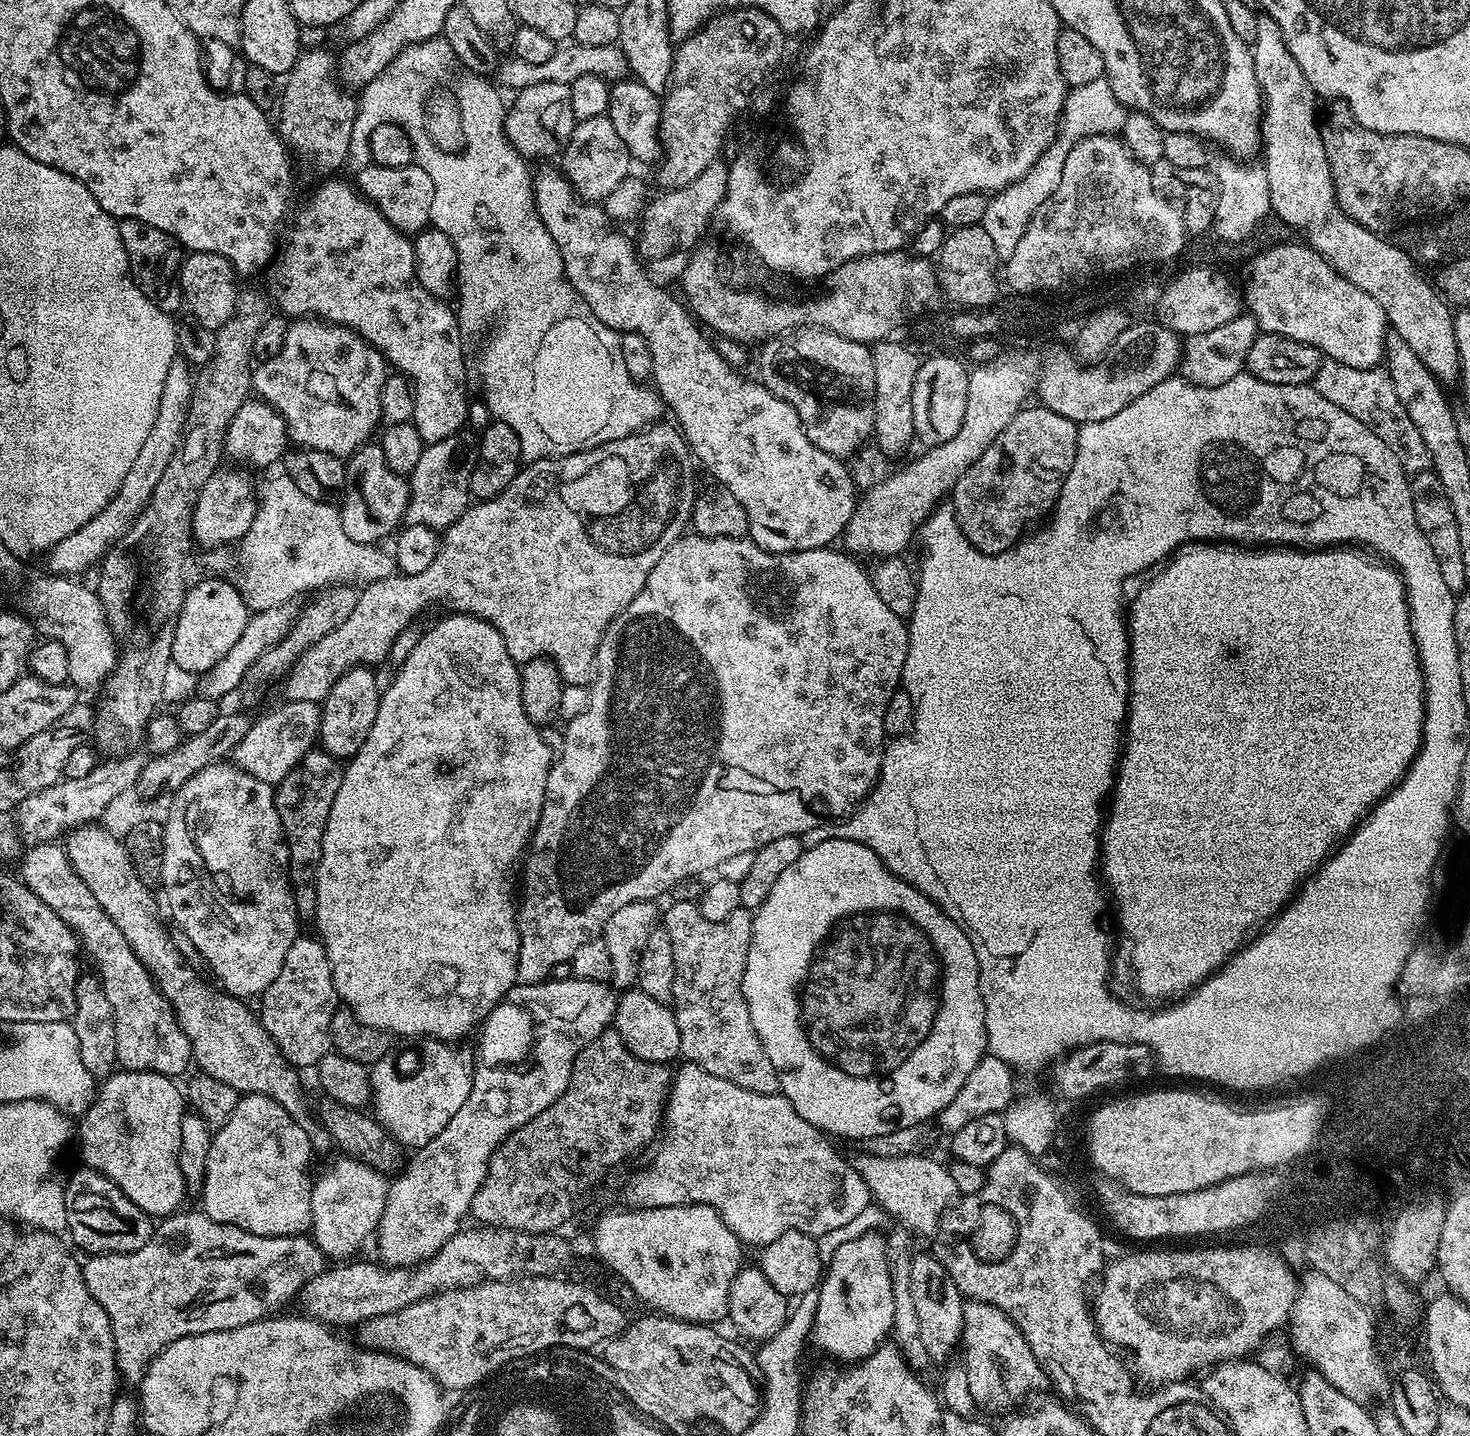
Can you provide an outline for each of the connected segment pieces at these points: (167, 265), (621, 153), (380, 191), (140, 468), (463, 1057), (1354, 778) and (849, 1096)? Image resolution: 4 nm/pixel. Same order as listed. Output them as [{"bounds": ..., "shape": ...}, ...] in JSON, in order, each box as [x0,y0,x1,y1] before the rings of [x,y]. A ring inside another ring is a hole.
[{"bounds":[119,218,184,314],"shape":[[[138,218],[120,220],[119,226],[128,268],[142,294],[146,294],[146,298],[150,298],[150,302],[154,302],[158,310],[176,314],[176,311],[182,308],[184,298],[180,289],[182,245],[173,236],[166,234],[166,230],[158,230],[158,226],[150,226],[150,222],[142,222]]]},{"bounds":[559,115,630,202],"shape":[[[607,115],[599,116],[598,118],[590,118],[589,120],[581,120],[572,129],[571,136],[568,137],[566,143],[563,145],[562,153],[564,152],[564,157],[561,158],[559,167],[562,169],[563,175],[568,177],[568,181],[572,184],[572,189],[576,192],[577,196],[580,197],[581,201],[584,202],[600,202],[605,198],[612,195],[614,186],[618,186],[618,182],[629,179],[630,172],[628,172],[628,164],[630,165],[630,157],[624,147],[622,138],[618,136],[618,130],[614,130],[612,123],[608,121]]]},{"bounds":[354,162,434,234],"shape":[[[413,162],[406,166],[372,163],[355,173],[354,184],[360,195],[369,200],[398,231],[415,234],[429,227],[434,202],[434,183],[430,182],[430,174],[426,174],[426,170],[422,170],[419,163]]]},{"bounds":[46,358,194,577],"shape":[[[182,358],[173,360],[163,382],[158,414],[151,427],[151,433],[146,436],[145,442],[142,442],[142,450],[138,450],[138,455],[131,463],[130,469],[122,474],[120,487],[112,495],[106,507],[96,516],[92,516],[90,522],[86,522],[86,526],[82,526],[77,532],[72,532],[65,540],[48,549],[46,559],[48,559],[49,573],[71,577],[73,574],[80,574],[76,572],[86,571],[92,563],[93,567],[103,560],[105,552],[131,528],[133,521],[145,508],[155,486],[158,486],[171,455],[180,445],[189,414],[189,403],[192,401],[193,386],[194,376],[188,362]]]},{"bounds":[371,1038,474,1150],"shape":[[[424,1038],[420,1044],[420,1065],[407,1076],[400,1072],[395,1055],[383,1056],[371,1065],[371,1111],[397,1144],[417,1150],[441,1134],[450,1118],[457,1114],[470,1094],[474,1060],[464,1052],[455,1052],[451,1043],[435,1038]]]},{"bounds":[1102,542,1424,1002],"shape":[[[1193,542],[1193,543],[1191,543],[1191,544],[1189,544],[1189,545],[1187,545],[1187,548],[1186,548],[1186,550],[1184,550],[1184,551],[1181,551],[1181,552],[1180,552],[1180,553],[1179,553],[1179,556],[1180,556],[1180,555],[1181,555],[1181,556],[1180,556],[1180,560],[1176,560],[1176,559],[1173,559],[1173,560],[1172,560],[1172,561],[1171,561],[1171,563],[1170,563],[1170,562],[1168,562],[1168,563],[1165,563],[1165,564],[1164,564],[1164,565],[1163,565],[1163,567],[1161,567],[1161,568],[1160,568],[1160,569],[1159,569],[1159,571],[1157,571],[1157,572],[1156,572],[1156,573],[1155,573],[1155,575],[1156,575],[1156,574],[1157,574],[1157,576],[1156,576],[1156,577],[1154,577],[1154,578],[1153,578],[1153,580],[1151,580],[1151,579],[1149,579],[1149,580],[1148,580],[1148,581],[1147,581],[1147,583],[1145,583],[1145,586],[1144,586],[1144,589],[1142,589],[1142,590],[1141,590],[1141,592],[1139,592],[1139,593],[1138,593],[1138,594],[1137,594],[1137,595],[1136,595],[1136,596],[1133,596],[1133,597],[1131,597],[1131,600],[1130,600],[1130,611],[1129,611],[1129,612],[1128,612],[1128,613],[1127,613],[1127,616],[1126,616],[1126,627],[1127,627],[1127,629],[1128,629],[1128,642],[1129,642],[1129,645],[1130,645],[1130,695],[1129,695],[1129,698],[1128,698],[1128,715],[1127,715],[1127,717],[1126,717],[1126,743],[1125,743],[1125,744],[1124,744],[1124,745],[1123,745],[1123,748],[1122,748],[1122,755],[1121,755],[1121,757],[1120,757],[1120,759],[1119,759],[1119,761],[1118,761],[1118,775],[1117,775],[1117,776],[1116,776],[1116,777],[1115,777],[1115,780],[1114,780],[1114,791],[1113,791],[1113,792],[1112,792],[1112,793],[1111,793],[1111,796],[1110,796],[1110,811],[1109,811],[1109,812],[1108,812],[1108,813],[1107,813],[1107,816],[1106,816],[1106,823],[1105,823],[1105,824],[1104,824],[1104,825],[1103,825],[1103,828],[1102,828],[1102,876],[1103,876],[1103,879],[1104,879],[1104,880],[1105,880],[1105,881],[1106,881],[1106,888],[1107,888],[1107,891],[1108,891],[1108,888],[1109,888],[1109,890],[1110,890],[1110,891],[1112,891],[1112,900],[1113,900],[1113,902],[1114,902],[1114,903],[1116,903],[1116,913],[1115,913],[1115,914],[1114,914],[1114,920],[1115,920],[1115,923],[1116,923],[1116,924],[1117,924],[1117,925],[1118,925],[1118,932],[1119,932],[1119,934],[1120,934],[1120,935],[1124,935],[1124,940],[1125,940],[1125,942],[1126,942],[1126,943],[1128,943],[1128,956],[1129,956],[1129,958],[1130,958],[1130,959],[1132,959],[1132,968],[1133,968],[1133,970],[1134,970],[1134,971],[1136,971],[1136,984],[1137,984],[1137,986],[1138,986],[1138,987],[1140,987],[1140,992],[1141,992],[1141,994],[1142,994],[1142,995],[1144,995],[1144,996],[1149,996],[1149,998],[1150,998],[1150,999],[1152,999],[1152,1000],[1168,1000],[1168,1001],[1164,1001],[1164,1002],[1172,1002],[1172,1001],[1175,1001],[1175,1000],[1176,1000],[1176,999],[1177,999],[1177,998],[1183,998],[1183,997],[1185,997],[1185,996],[1187,996],[1187,995],[1188,995],[1188,993],[1189,993],[1189,992],[1191,992],[1191,991],[1193,991],[1193,990],[1195,990],[1195,989],[1197,989],[1197,988],[1199,988],[1199,987],[1200,987],[1200,985],[1201,985],[1201,984],[1203,984],[1203,983],[1204,983],[1204,981],[1205,981],[1205,980],[1207,980],[1207,979],[1208,979],[1208,977],[1210,977],[1210,976],[1213,976],[1213,975],[1214,975],[1214,974],[1215,974],[1215,973],[1216,973],[1216,972],[1218,972],[1218,971],[1220,971],[1220,969],[1221,969],[1221,968],[1223,968],[1223,967],[1224,967],[1224,965],[1225,965],[1225,964],[1227,964],[1227,963],[1228,963],[1228,961],[1229,961],[1229,960],[1231,960],[1231,959],[1232,959],[1232,957],[1233,957],[1233,956],[1235,956],[1235,955],[1236,955],[1236,953],[1237,953],[1237,952],[1239,952],[1239,951],[1240,951],[1240,949],[1241,949],[1241,948],[1243,948],[1243,947],[1245,947],[1245,945],[1247,945],[1247,944],[1248,944],[1248,943],[1249,943],[1249,941],[1251,941],[1251,940],[1252,940],[1252,939],[1253,939],[1253,937],[1255,937],[1255,936],[1256,936],[1256,935],[1257,935],[1257,933],[1259,933],[1259,932],[1260,932],[1260,931],[1261,931],[1261,929],[1263,929],[1263,928],[1264,928],[1264,927],[1265,927],[1265,925],[1267,925],[1267,924],[1268,924],[1268,923],[1269,923],[1269,921],[1271,921],[1271,920],[1272,920],[1272,919],[1273,919],[1273,918],[1275,918],[1275,917],[1277,917],[1277,916],[1279,916],[1279,915],[1280,915],[1280,913],[1281,913],[1281,911],[1282,911],[1282,909],[1283,909],[1283,908],[1284,908],[1284,907],[1285,907],[1285,905],[1287,905],[1287,904],[1288,904],[1288,903],[1289,903],[1289,901],[1291,901],[1291,900],[1292,900],[1292,899],[1293,899],[1293,897],[1295,897],[1295,896],[1296,896],[1296,895],[1297,895],[1297,892],[1298,892],[1298,889],[1299,889],[1299,888],[1300,888],[1300,887],[1301,887],[1301,885],[1303,885],[1303,884],[1304,884],[1304,883],[1305,883],[1305,881],[1307,881],[1307,880],[1308,880],[1308,879],[1309,879],[1309,877],[1311,877],[1311,876],[1312,876],[1312,875],[1313,875],[1313,873],[1315,873],[1315,872],[1316,872],[1316,871],[1317,871],[1317,869],[1319,869],[1319,867],[1320,867],[1320,865],[1321,865],[1321,864],[1323,864],[1323,863],[1324,863],[1324,861],[1325,861],[1325,860],[1327,860],[1327,859],[1328,859],[1328,857],[1329,857],[1329,856],[1331,856],[1331,855],[1332,855],[1332,853],[1333,853],[1333,851],[1334,851],[1334,849],[1335,849],[1335,848],[1336,848],[1336,847],[1337,847],[1337,845],[1339,845],[1339,844],[1340,844],[1340,843],[1341,843],[1341,841],[1343,841],[1343,840],[1344,840],[1344,839],[1345,839],[1345,837],[1347,837],[1347,836],[1348,836],[1348,835],[1349,835],[1349,833],[1351,833],[1351,832],[1352,832],[1352,831],[1353,831],[1353,829],[1355,829],[1355,828],[1356,828],[1356,827],[1357,827],[1357,825],[1359,825],[1359,824],[1360,824],[1360,823],[1361,823],[1361,821],[1363,821],[1363,820],[1364,820],[1364,819],[1365,819],[1365,817],[1367,817],[1367,815],[1368,815],[1368,813],[1369,813],[1369,811],[1370,811],[1370,809],[1371,809],[1371,808],[1372,808],[1372,807],[1373,807],[1373,805],[1375,805],[1375,804],[1376,804],[1376,803],[1377,803],[1377,802],[1379,802],[1379,801],[1381,801],[1381,800],[1383,800],[1383,799],[1384,799],[1384,797],[1385,797],[1385,796],[1387,796],[1387,795],[1388,795],[1388,793],[1389,793],[1389,792],[1391,792],[1391,791],[1392,791],[1392,789],[1393,789],[1393,788],[1395,788],[1395,787],[1396,787],[1396,785],[1397,785],[1397,784],[1399,784],[1399,783],[1400,783],[1400,781],[1401,781],[1401,780],[1403,780],[1403,779],[1404,779],[1404,774],[1405,774],[1405,772],[1407,772],[1407,770],[1408,770],[1408,768],[1409,768],[1409,766],[1411,766],[1411,764],[1412,764],[1412,761],[1413,761],[1413,760],[1415,760],[1415,758],[1416,758],[1416,754],[1417,754],[1417,752],[1419,752],[1419,750],[1420,750],[1420,742],[1421,742],[1421,740],[1423,740],[1423,739],[1424,739],[1424,675],[1423,675],[1423,674],[1421,674],[1421,673],[1420,673],[1420,657],[1419,657],[1419,656],[1417,656],[1417,655],[1416,655],[1416,639],[1414,639],[1414,638],[1413,638],[1413,637],[1412,637],[1412,623],[1411,623],[1411,622],[1410,622],[1410,618],[1409,618],[1409,617],[1408,617],[1408,598],[1407,598],[1407,595],[1406,595],[1406,593],[1405,593],[1405,590],[1404,590],[1404,582],[1403,582],[1403,579],[1402,579],[1402,577],[1401,577],[1401,575],[1400,575],[1400,573],[1399,573],[1399,571],[1397,571],[1397,569],[1396,569],[1396,568],[1395,568],[1395,567],[1392,567],[1392,566],[1389,566],[1389,565],[1388,565],[1388,564],[1387,564],[1387,563],[1384,563],[1384,564],[1385,564],[1385,565],[1384,565],[1384,564],[1375,564],[1375,562],[1374,562],[1374,561],[1372,561],[1372,560],[1363,560],[1363,558],[1362,558],[1362,557],[1360,557],[1360,556],[1359,556],[1359,554],[1358,554],[1358,553],[1356,553],[1356,552],[1354,552],[1354,553],[1352,553],[1352,554],[1351,554],[1351,556],[1350,556],[1350,558],[1351,558],[1351,560],[1348,560],[1348,556],[1347,556],[1347,554],[1346,554],[1346,553],[1344,553],[1344,552],[1347,552],[1347,551],[1344,551],[1344,550],[1244,550],[1244,551],[1248,551],[1248,552],[1220,552],[1220,548],[1221,548],[1221,545],[1220,545],[1220,544],[1219,544],[1219,543],[1216,543],[1216,542]],[[1176,592],[1188,592],[1188,600],[1184,600],[1184,601],[1182,601],[1182,602],[1181,602],[1181,604],[1180,604],[1180,608],[1176,608]],[[1124,920],[1152,920],[1152,924],[1121,924],[1121,922],[1122,922],[1122,921],[1124,921]]]},{"bounds":[744,840,988,1142],"shape":[[[827,840],[826,842],[818,842],[818,846],[813,848],[804,848],[798,860],[788,870],[784,871],[782,878],[778,878],[778,882],[774,882],[774,890],[770,890],[764,905],[755,909],[752,917],[752,941],[744,967],[744,997],[746,998],[746,1006],[750,1010],[750,1022],[754,1022],[754,1030],[758,1034],[770,1062],[780,1071],[782,1095],[791,1102],[794,1110],[798,1110],[798,1114],[802,1114],[802,1118],[806,1118],[806,1122],[810,1122],[814,1127],[832,1138],[845,1136],[848,1140],[863,1142],[875,1136],[890,1134],[899,1128],[909,1128],[915,1124],[923,1125],[924,1120],[930,1119],[931,1116],[932,1119],[939,1117],[940,1111],[951,1102],[954,1094],[958,1094],[958,1090],[962,1090],[962,1086],[970,1078],[970,1074],[978,1066],[978,1062],[984,1059],[988,1046],[984,996],[980,992],[980,967],[970,938],[965,934],[964,929],[955,924],[929,896],[924,895],[914,885],[895,876],[878,858],[878,854],[874,854],[874,850],[870,850],[853,840]]]}]

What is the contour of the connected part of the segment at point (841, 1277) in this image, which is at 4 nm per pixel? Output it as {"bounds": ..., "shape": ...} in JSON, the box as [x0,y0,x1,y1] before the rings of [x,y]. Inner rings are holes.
{"bounds":[811,1231,894,1362],"shape":[[[869,1231],[853,1241],[846,1242],[834,1251],[834,1256],[826,1266],[826,1275],[821,1279],[818,1289],[818,1310],[813,1322],[811,1343],[816,1343],[828,1356],[837,1356],[840,1362],[859,1362],[875,1352],[885,1343],[893,1329],[894,1293],[891,1289],[891,1266],[888,1263],[888,1245],[879,1231]]]}

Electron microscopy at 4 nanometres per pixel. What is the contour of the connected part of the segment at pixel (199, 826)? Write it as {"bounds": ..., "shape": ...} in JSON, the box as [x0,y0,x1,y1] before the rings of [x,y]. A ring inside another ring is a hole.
{"bounds":[162,763,296,998],"shape":[[[227,763],[206,765],[171,797],[168,817],[162,820],[163,899],[167,911],[169,908],[176,919],[175,927],[185,932],[197,946],[203,963],[212,967],[211,975],[233,996],[256,998],[278,978],[282,958],[286,958],[286,950],[296,941],[296,912],[292,909],[292,892],[288,889],[288,850],[273,785],[254,778],[254,774],[244,772],[235,763]]]}

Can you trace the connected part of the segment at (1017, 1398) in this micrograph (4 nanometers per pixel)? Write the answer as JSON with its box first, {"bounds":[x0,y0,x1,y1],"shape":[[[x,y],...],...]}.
{"bounds":[962,1300,1049,1413],"shape":[[[968,1300],[964,1305],[964,1335],[962,1337],[962,1363],[966,1370],[966,1379],[970,1382],[970,1394],[974,1394],[974,1402],[977,1409],[989,1408],[992,1412],[1007,1413],[1016,1410],[1022,1400],[1028,1400],[1035,1392],[1049,1387],[1048,1377],[1045,1376],[1042,1366],[1030,1354],[1030,1346],[1026,1338],[1020,1333],[1020,1328],[1002,1310],[998,1310],[993,1304],[987,1304],[981,1300]]]}

